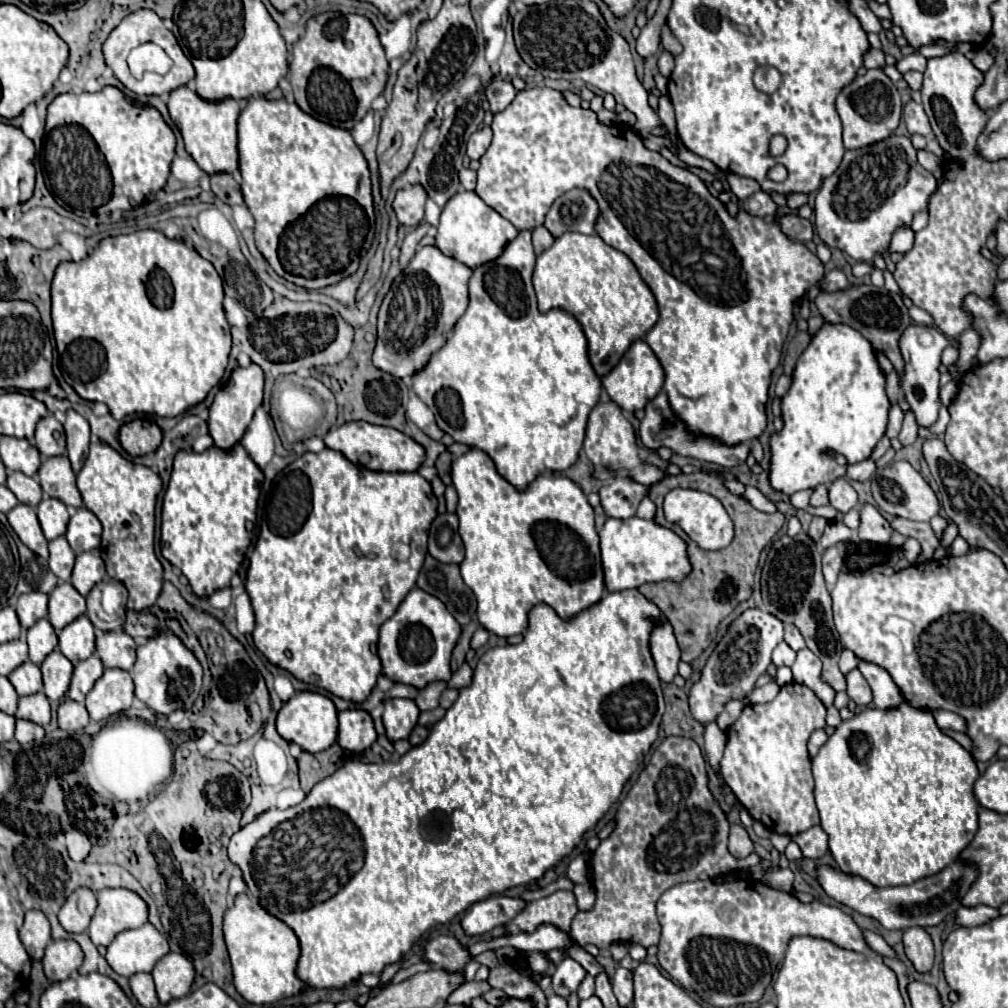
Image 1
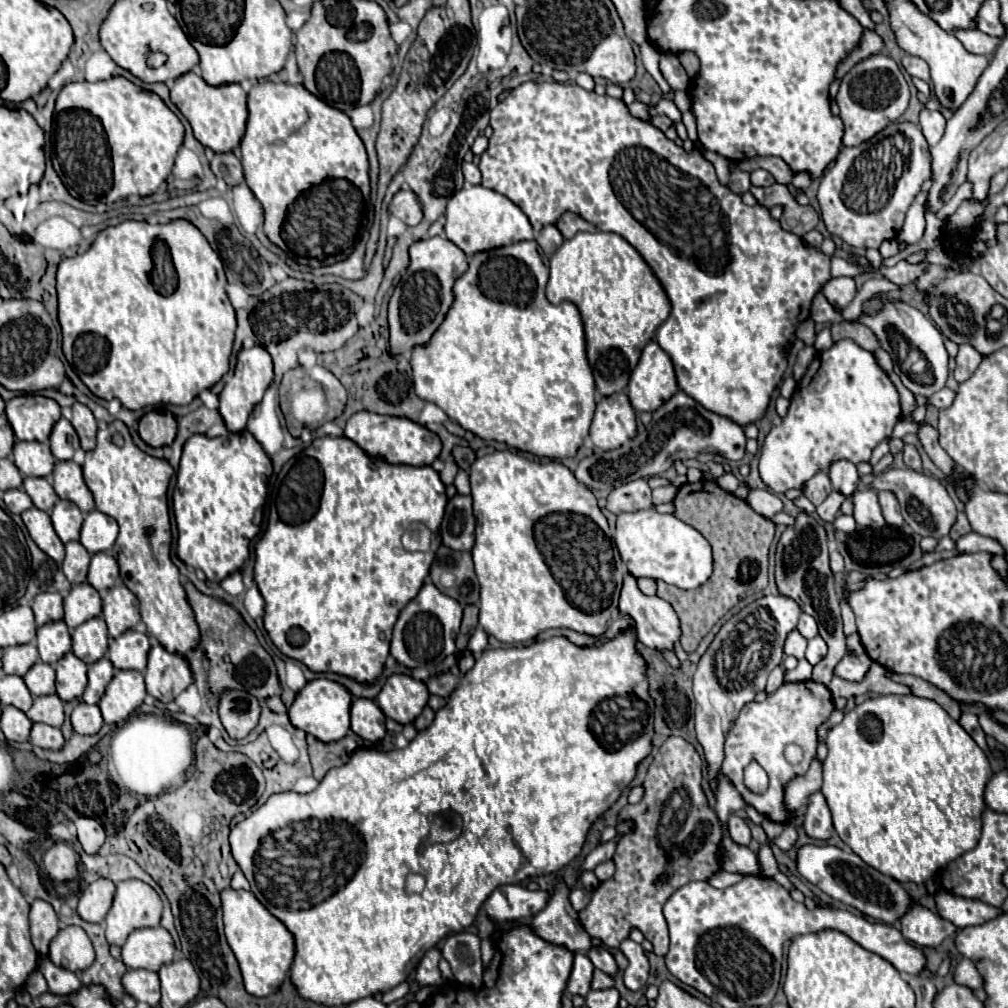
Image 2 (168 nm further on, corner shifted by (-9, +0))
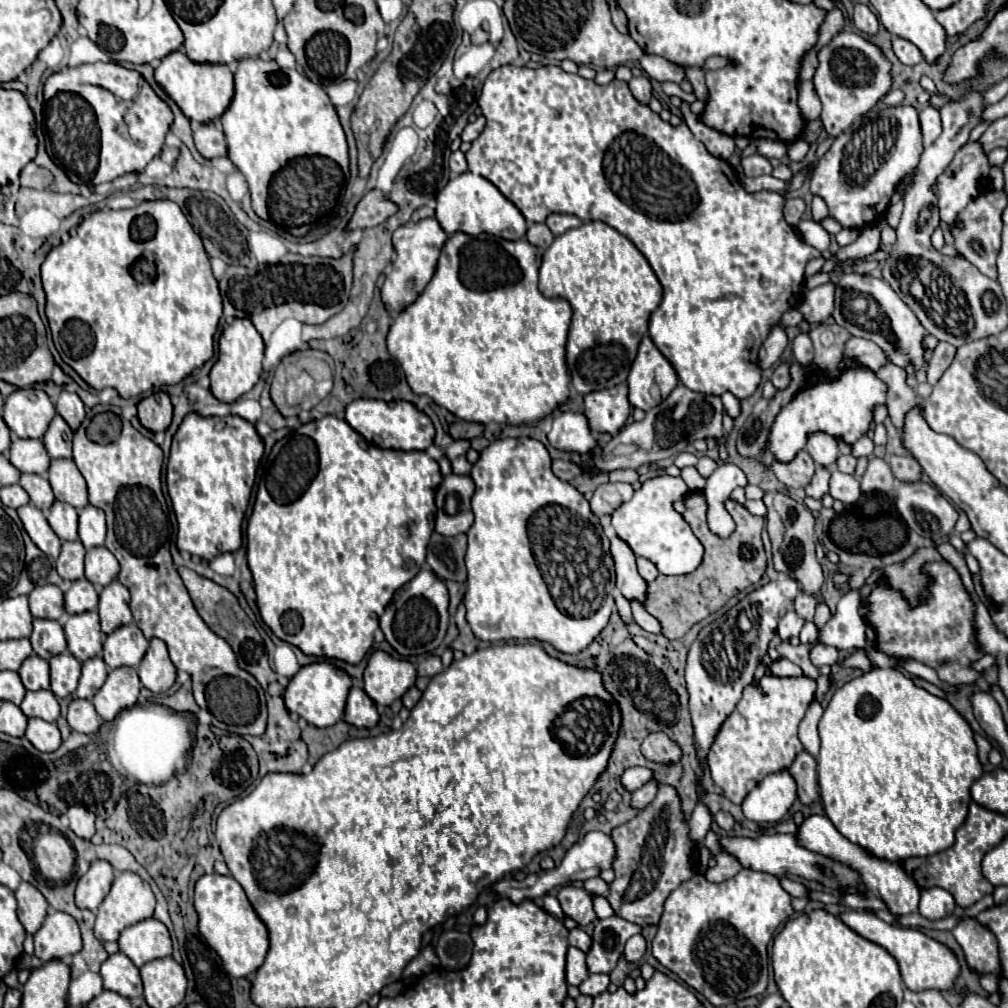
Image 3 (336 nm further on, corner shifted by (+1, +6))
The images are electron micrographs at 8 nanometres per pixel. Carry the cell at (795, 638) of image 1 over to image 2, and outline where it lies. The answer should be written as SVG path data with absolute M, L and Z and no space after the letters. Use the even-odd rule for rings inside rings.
M802 613L800 615L800 623L798 623L798 631L806 637L806 639L812 639L818 635L818 625L816 625L816 619L812 615L806 615Z

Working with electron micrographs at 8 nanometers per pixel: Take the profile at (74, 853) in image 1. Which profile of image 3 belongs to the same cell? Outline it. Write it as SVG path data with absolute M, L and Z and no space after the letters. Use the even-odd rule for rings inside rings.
M72 805L68 809L68 819L70 819L70 829L80 837L80 839L92 839L94 835L94 813L90 813L82 805Z

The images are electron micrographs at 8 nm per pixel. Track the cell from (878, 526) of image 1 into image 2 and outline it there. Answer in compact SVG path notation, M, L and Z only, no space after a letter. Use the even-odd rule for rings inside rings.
M856 489L850 499L854 503L854 519L860 527L880 529L886 525L878 505L878 497L872 489Z

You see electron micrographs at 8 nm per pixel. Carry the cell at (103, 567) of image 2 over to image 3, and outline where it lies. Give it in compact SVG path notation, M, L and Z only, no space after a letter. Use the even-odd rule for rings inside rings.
M96 547L96 549L86 551L86 571L84 573L92 585L96 587L108 585L116 577L118 571L120 571L120 565L106 547Z

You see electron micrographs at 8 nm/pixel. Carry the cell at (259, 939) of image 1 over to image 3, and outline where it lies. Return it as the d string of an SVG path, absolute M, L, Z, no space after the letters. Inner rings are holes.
M218 873L204 875L196 883L194 905L200 915L200 933L204 935L208 945L222 957L224 969L228 969L232 977L248 977L256 973L270 949L270 937L268 927L256 915L240 883L234 877L224 877Z

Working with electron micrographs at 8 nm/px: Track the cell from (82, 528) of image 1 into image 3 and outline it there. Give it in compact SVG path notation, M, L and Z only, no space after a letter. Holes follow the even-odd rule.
M86 505L78 511L78 537L86 549L104 545L106 539L106 519L104 511L94 505Z

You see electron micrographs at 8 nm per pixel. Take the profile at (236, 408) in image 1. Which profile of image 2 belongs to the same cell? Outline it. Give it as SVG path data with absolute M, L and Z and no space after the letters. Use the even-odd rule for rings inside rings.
M250 347L250 349L242 349L238 353L236 369L234 369L232 377L228 377L228 381L220 393L220 413L230 431L238 433L246 427L246 421L248 421L252 409L262 401L264 391L268 389L273 378L273 361L270 359L270 353L264 347Z

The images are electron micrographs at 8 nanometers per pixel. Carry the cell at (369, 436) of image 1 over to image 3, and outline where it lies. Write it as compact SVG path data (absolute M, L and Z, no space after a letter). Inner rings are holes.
M356 399L346 407L344 419L368 443L372 443L376 447L382 447L382 449L424 451L434 441L434 425L432 425L432 421L408 401L386 403L386 401L372 401L372 399Z

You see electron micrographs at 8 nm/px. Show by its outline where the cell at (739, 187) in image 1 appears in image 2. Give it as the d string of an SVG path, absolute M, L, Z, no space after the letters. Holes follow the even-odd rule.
M756 169L752 171L752 185L758 185L758 187L770 187L774 185L774 177L766 171L766 169Z

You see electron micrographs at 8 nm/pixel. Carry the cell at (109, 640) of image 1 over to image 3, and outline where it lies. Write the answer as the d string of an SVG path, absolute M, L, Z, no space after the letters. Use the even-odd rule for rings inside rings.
M134 623L122 625L114 633L106 635L104 661L110 669L118 669L124 665L126 667L138 667L146 649L148 649L148 641L140 633L140 629Z

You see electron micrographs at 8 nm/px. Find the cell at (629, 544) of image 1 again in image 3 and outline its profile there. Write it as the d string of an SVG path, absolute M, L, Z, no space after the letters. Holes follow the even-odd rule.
M658 475L654 479L644 481L642 489L638 489L628 503L620 505L612 513L612 527L616 535L630 545L636 557L652 561L662 575L690 575L702 563L702 543L692 533L684 517L672 507L672 503L680 501L688 491L690 489L688 485L684 485L682 477Z

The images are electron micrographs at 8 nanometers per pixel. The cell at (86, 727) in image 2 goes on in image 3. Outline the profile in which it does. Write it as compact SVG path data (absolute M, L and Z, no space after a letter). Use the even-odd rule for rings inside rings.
M74 699L68 705L68 717L66 719L74 731L86 733L86 735L96 733L100 727L100 717L88 699Z

